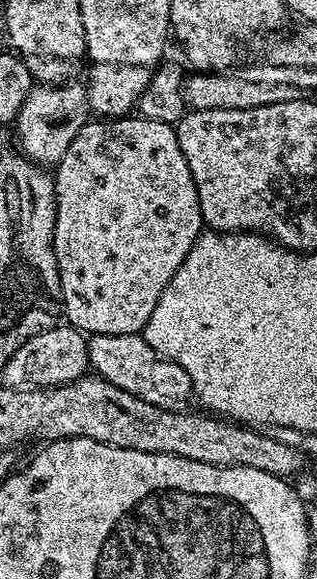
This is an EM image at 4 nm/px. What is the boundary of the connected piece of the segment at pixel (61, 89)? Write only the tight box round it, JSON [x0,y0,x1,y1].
[16,83,91,166]

